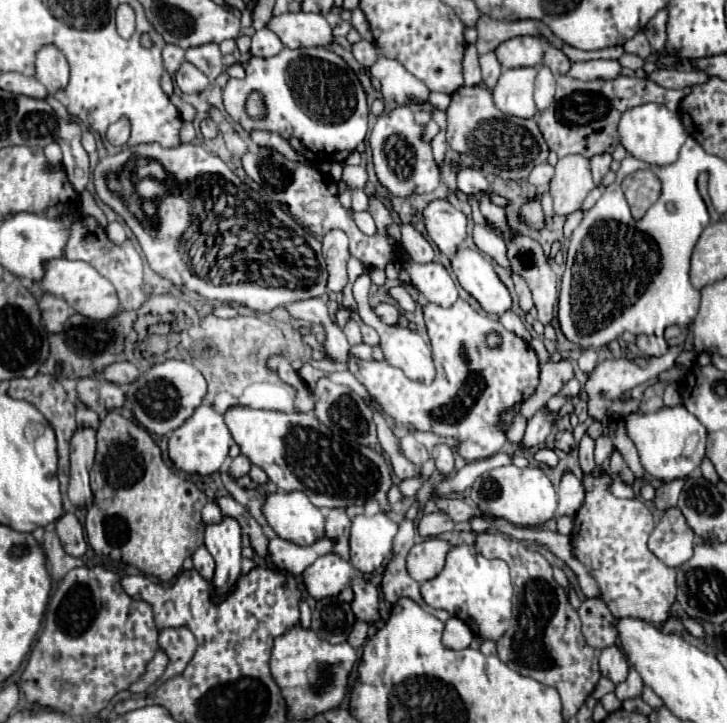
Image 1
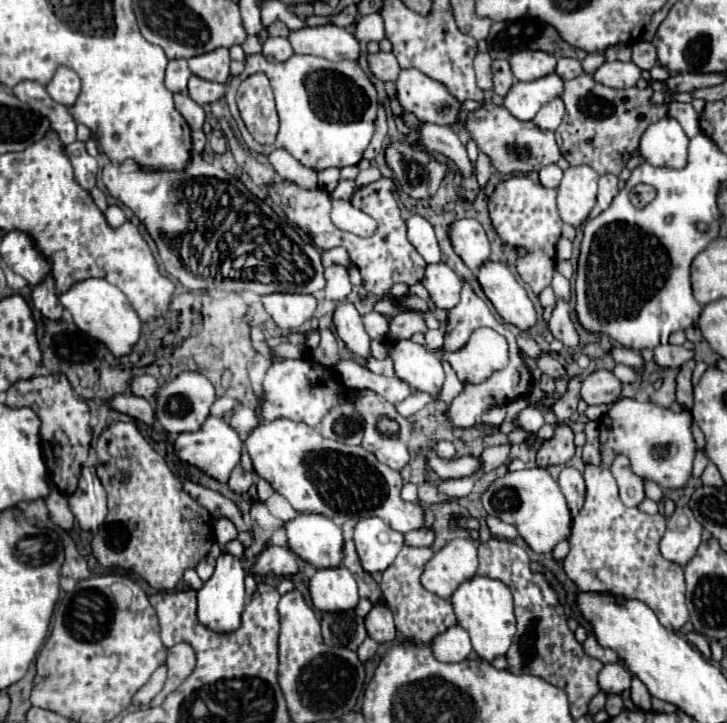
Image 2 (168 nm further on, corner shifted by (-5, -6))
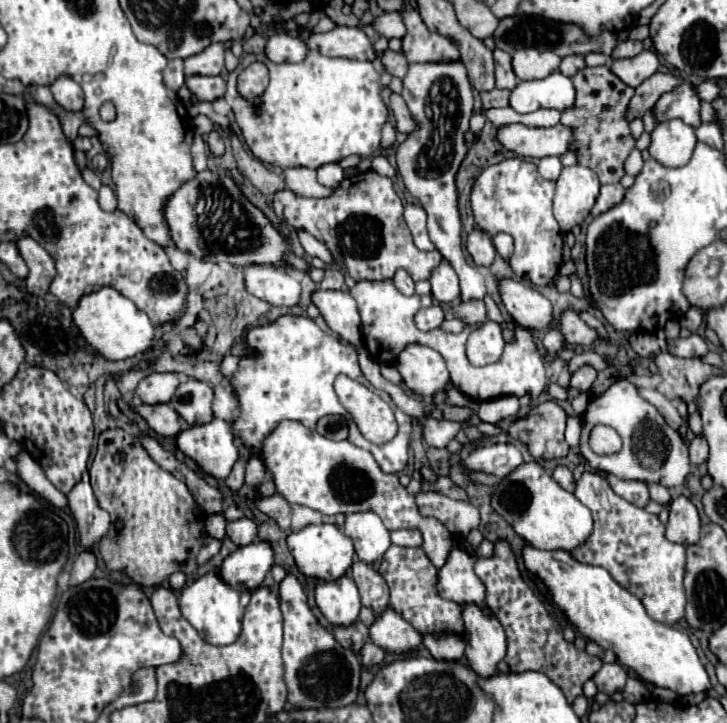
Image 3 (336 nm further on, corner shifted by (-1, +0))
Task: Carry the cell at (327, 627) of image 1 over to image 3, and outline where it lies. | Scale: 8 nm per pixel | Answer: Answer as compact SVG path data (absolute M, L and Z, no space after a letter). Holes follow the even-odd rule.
M356 621L354 625L348 625L348 627L334 627L334 637L336 637L336 641L340 641L340 645L344 645L344 649L354 651L356 655L360 655L362 645L366 641L370 641L368 627L360 621Z

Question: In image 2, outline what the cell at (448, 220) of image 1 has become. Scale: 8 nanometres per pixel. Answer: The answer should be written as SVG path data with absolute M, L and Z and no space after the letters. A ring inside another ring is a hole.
M458 219L448 227L450 243L456 255L474 271L490 257L488 237L476 219Z

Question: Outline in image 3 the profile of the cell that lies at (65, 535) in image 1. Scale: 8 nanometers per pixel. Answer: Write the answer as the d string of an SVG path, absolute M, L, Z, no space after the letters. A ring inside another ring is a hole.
M20 451L16 457L16 471L20 475L20 479L40 497L44 497L46 501L50 501L54 507L66 507L66 495L60 493L50 481L48 477L44 477L44 471L40 469L40 465L36 465L36 461L32 461L32 457L26 451Z

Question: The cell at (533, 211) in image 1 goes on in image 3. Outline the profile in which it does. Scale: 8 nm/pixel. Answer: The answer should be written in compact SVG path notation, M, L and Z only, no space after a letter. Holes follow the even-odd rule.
M522 157L504 159L482 171L472 187L472 211L478 227L490 235L508 233L514 239L510 267L516 277L532 285L548 285L562 265L562 233L552 215L554 181L540 177L534 163Z

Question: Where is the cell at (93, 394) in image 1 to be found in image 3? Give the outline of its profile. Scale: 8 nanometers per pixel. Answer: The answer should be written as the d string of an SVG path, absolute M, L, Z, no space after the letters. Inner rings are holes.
M140 405L140 407L134 407L134 409L148 421L148 425L158 435L176 437L182 431L180 415L168 405Z

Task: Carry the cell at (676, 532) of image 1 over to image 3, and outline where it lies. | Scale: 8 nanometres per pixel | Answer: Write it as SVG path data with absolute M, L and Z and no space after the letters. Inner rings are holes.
M680 495L670 503L670 521L666 525L666 537L668 541L680 543L680 545L692 545L700 537L698 509L684 495Z

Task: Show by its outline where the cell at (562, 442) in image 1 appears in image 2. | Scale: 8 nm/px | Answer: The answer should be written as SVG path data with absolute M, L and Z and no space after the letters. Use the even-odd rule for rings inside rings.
M556 425L556 433L550 441L544 441L538 449L536 461L540 467L568 463L574 457L574 433L568 425Z

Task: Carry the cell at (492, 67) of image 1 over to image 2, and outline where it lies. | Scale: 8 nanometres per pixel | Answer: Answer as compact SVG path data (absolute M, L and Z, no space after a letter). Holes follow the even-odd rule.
M506 59L492 61L492 77L494 77L494 91L504 97L514 83L514 75L512 75Z

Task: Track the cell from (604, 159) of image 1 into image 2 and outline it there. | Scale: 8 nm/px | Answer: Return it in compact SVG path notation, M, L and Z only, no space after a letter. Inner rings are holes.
M606 173L600 177L598 181L598 194L597 194L597 203L594 206L594 209L590 211L588 216L589 219L592 219L602 213L610 203L612 203L612 197L618 193L618 177L612 175L612 173Z

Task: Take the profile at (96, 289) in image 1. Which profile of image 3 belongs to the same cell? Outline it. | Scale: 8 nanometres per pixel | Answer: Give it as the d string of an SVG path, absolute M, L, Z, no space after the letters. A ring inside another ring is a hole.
M100 289L96 293L84 295L74 309L74 323L82 331L84 339L108 361L120 361L148 353L154 347L154 327L144 311L140 311L132 301L120 295L116 289Z

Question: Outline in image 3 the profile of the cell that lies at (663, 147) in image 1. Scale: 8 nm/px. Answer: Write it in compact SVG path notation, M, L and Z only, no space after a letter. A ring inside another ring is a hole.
M670 119L654 127L648 151L652 159L660 161L664 167L684 167L690 161L696 143L698 139L690 125L680 119Z

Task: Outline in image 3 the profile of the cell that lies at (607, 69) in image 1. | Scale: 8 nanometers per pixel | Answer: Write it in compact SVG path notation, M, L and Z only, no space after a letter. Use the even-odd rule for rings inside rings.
M642 51L638 57L632 59L618 59L612 61L610 69L616 73L626 85L638 87L644 79L648 79L658 69L658 55L654 51Z

